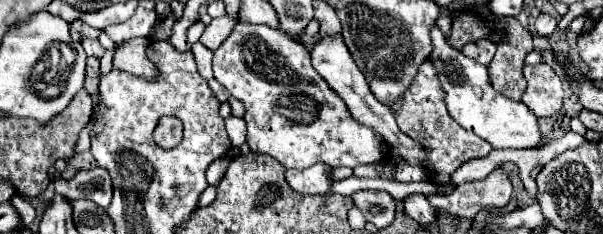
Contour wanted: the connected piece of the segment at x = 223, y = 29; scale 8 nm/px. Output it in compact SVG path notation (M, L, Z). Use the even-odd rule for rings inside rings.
M223 16L223 18L215 18L207 28L205 28L205 32L203 32L203 36L201 36L201 44L203 46L207 46L209 50L217 50L221 44L223 44L223 40L227 38L227 34L231 32L231 28L237 24L237 18L229 18L229 16Z

